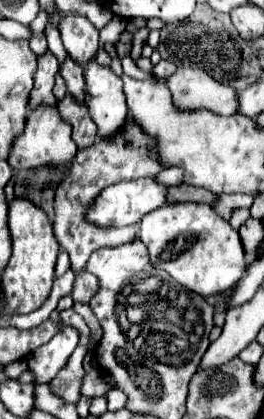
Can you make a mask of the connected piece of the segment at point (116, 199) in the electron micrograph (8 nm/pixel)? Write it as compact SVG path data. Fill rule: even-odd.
M141 177L135 181L121 181L115 183L113 187L107 187L93 203L93 207L89 209L87 219L101 225L101 227L125 227L125 225L133 225L139 223L143 215L147 215L149 211L165 205L165 195L167 195L167 187L157 183L151 177Z

